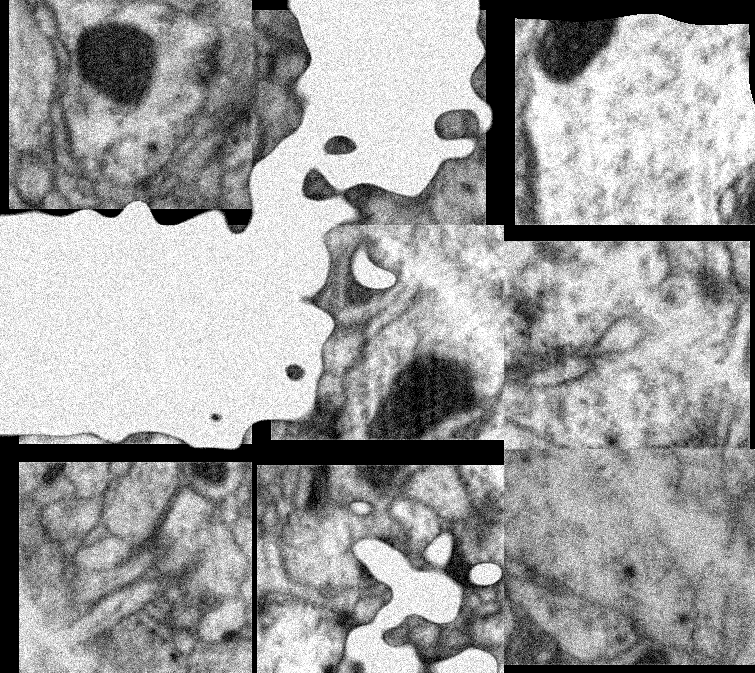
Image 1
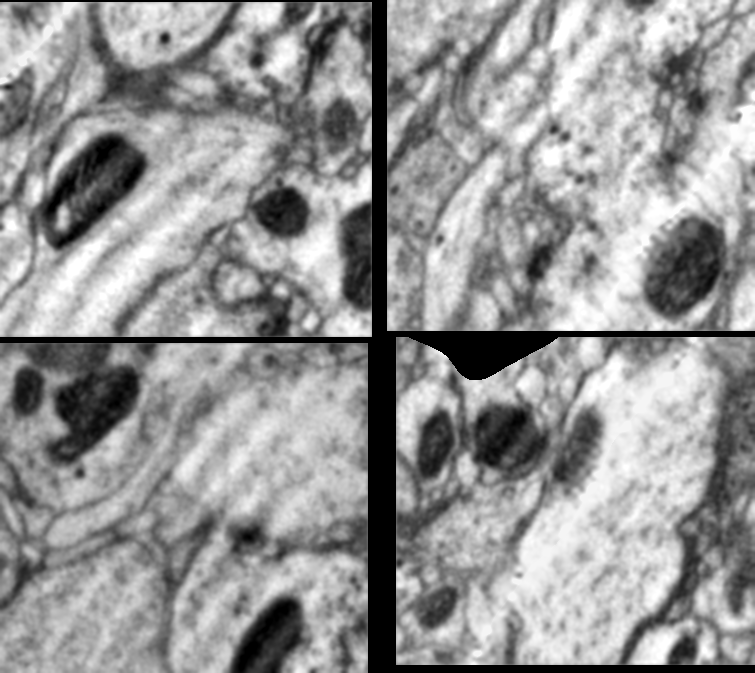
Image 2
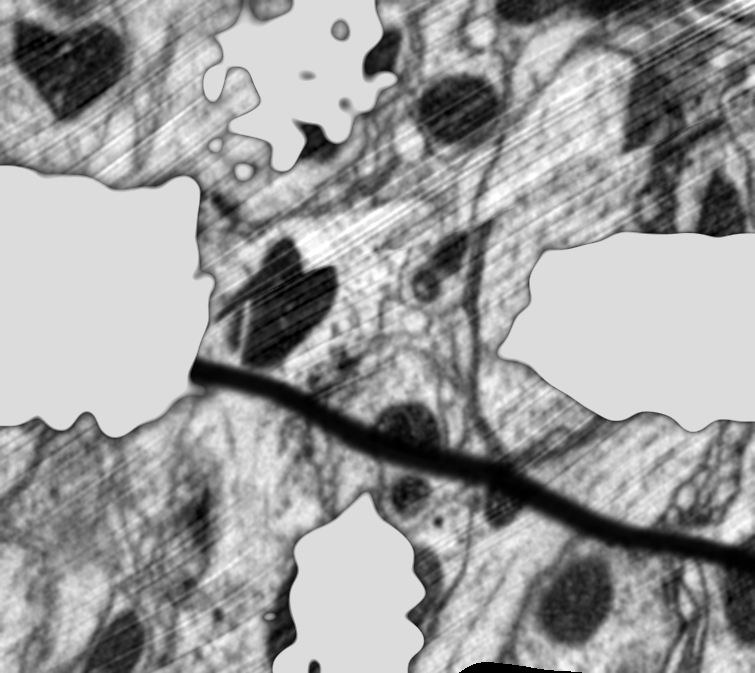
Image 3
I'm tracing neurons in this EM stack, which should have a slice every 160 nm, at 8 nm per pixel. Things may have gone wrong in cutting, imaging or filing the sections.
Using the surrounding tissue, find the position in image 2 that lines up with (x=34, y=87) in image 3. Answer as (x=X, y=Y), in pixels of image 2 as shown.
(x=42, y=415)

